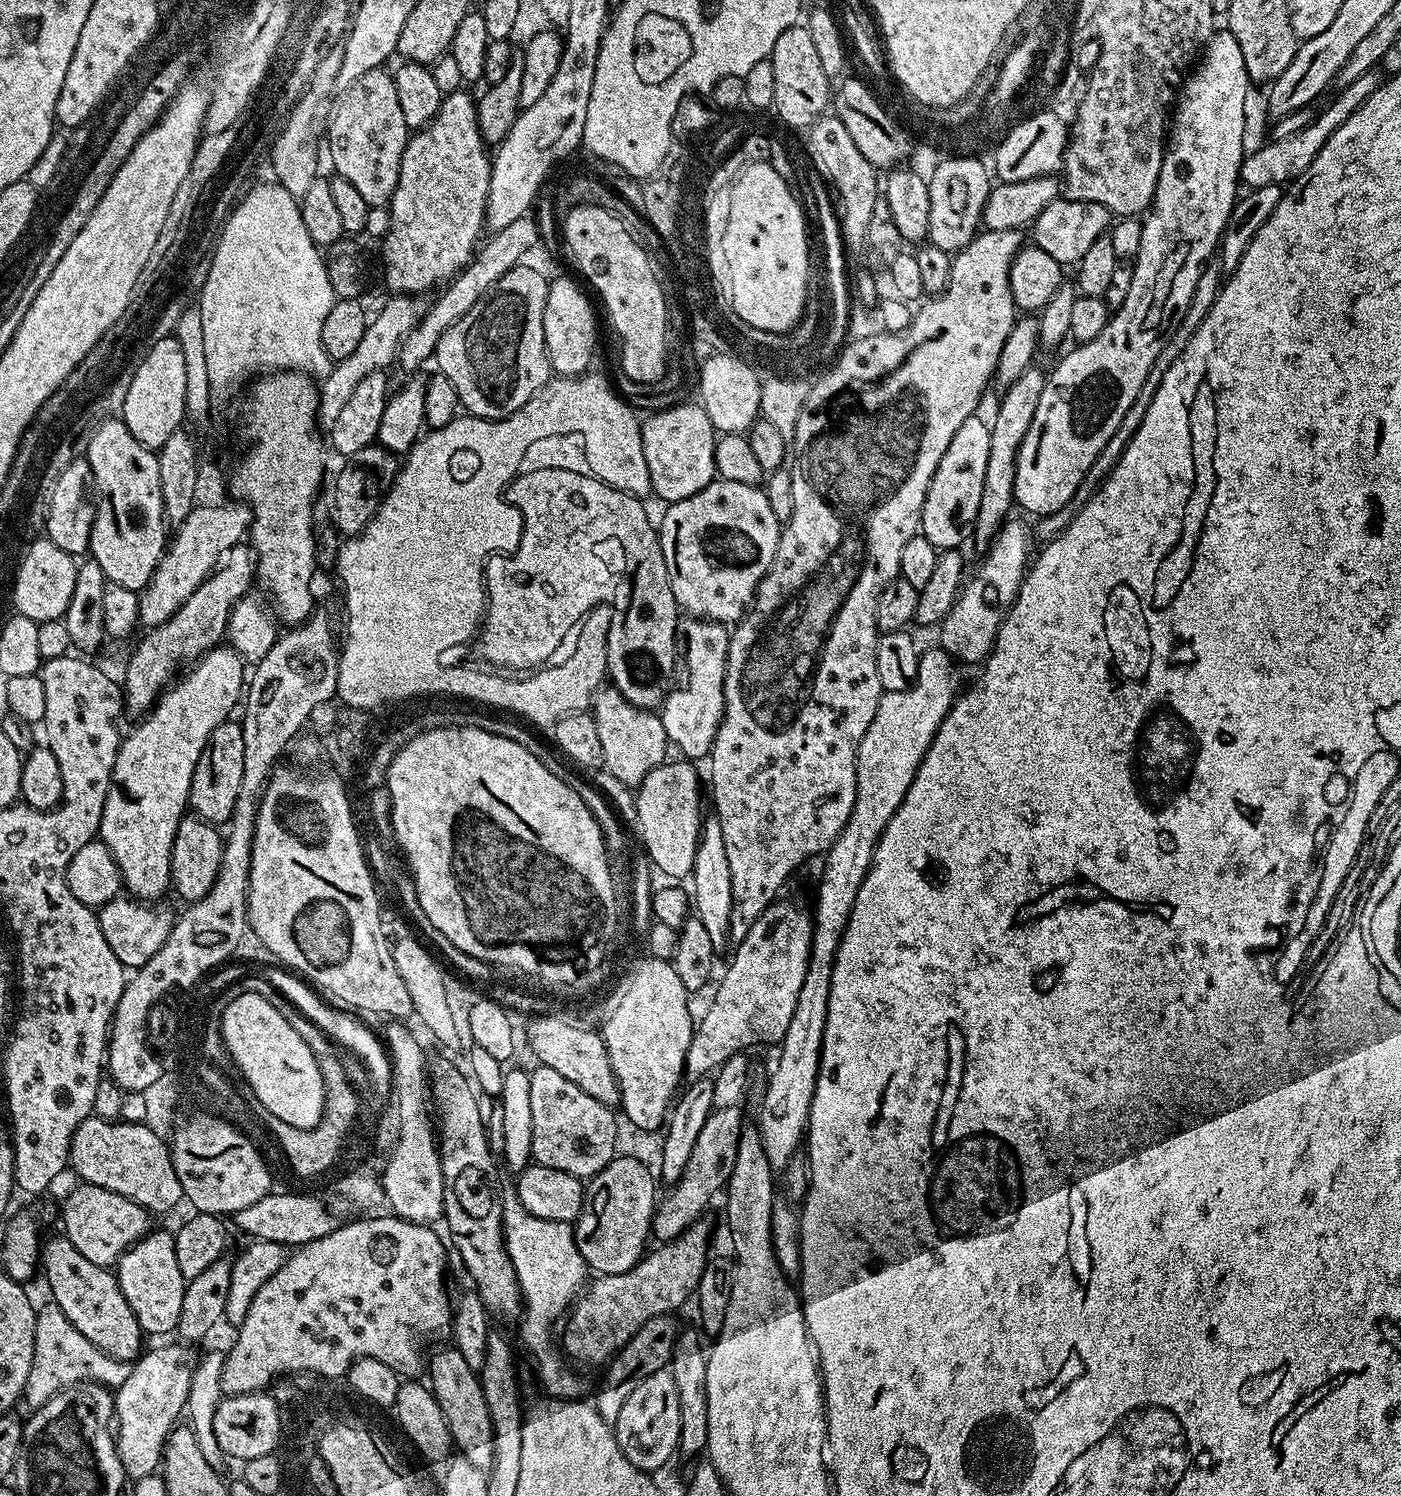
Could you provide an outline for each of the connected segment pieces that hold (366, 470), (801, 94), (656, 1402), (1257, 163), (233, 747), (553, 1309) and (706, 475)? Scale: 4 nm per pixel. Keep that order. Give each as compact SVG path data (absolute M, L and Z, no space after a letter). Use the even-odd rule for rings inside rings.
M376 442L347 457L342 464L336 476L336 493L332 496L332 504L336 507L332 512L332 520L341 532L341 537L355 538L380 509L380 501L392 489L402 464L397 453L381 448Z
M797 22L782 30L782 34L778 34L778 42L774 42L770 59L774 66L774 112L780 115L782 123L792 128L807 129L825 115L827 108L824 107L830 104L830 77L822 70L818 49L810 39L808 27Z
M671 1371L652 1374L626 1398L622 1410L614 1422L616 1441L622 1454L636 1468L643 1472L656 1474L677 1455L682 1430L682 1414L678 1414L678 1386L674 1386Z
M1376 70L1366 72L1358 79L1347 83L1344 89L1326 108L1326 116L1316 119L1312 124L1294 132L1284 134L1276 140L1247 153L1240 164L1241 183L1249 189L1264 187L1270 184L1285 185L1294 182L1312 164L1321 152L1322 146L1332 136L1332 130L1346 122L1349 115L1356 112L1368 100L1374 90L1380 88L1382 76Z
M229 718L219 724L210 734L208 745L202 750L202 758L198 758L198 766L194 766L194 778L190 782L188 808L200 820L208 824L224 826L234 814L234 804L242 783L243 768L243 730L235 719Z
M512 1182L501 1185L500 1205L503 1208L504 1244L508 1247L508 1257L512 1259L520 1283L520 1294L526 1305L519 1321L520 1336L525 1346L536 1355L540 1376L545 1386L552 1391L549 1393L556 1398L579 1397L580 1380L571 1372L573 1369L558 1351L557 1337L556 1340L552 1337L556 1319L560 1315L561 1319L571 1309L585 1287L584 1275L590 1272L576 1245L575 1227L564 1222L554 1222L553 1219L535 1218L518 1198L517 1188Z
M696 402L676 404L656 412L643 421L642 456L646 458L646 470L650 474L651 491L668 504L698 494L706 485L717 479L716 441L718 433L710 422L706 410Z

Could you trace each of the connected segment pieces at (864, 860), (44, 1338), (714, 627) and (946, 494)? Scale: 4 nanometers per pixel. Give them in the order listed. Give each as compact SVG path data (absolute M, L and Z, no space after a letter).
M951 658L944 660L921 659L918 666L917 678L912 687L904 692L887 692L880 698L880 705L874 714L874 722L870 722L870 730L860 743L858 758L856 759L856 801L854 810L842 830L842 834L835 844L828 849L824 860L824 873L820 876L820 889L816 892L816 912L812 921L812 950L810 962L806 970L806 979L802 982L802 990L798 990L798 1006L794 1006L794 1018L790 1018L790 1027L786 1029L784 1039L778 1045L780 1061L764 1088L764 1097L760 1100L760 1137L762 1138L762 1150L766 1150L766 1158L770 1158L770 1166L774 1170L783 1170L792 1163L796 1152L801 1151L802 1141L808 1131L808 1115L814 1098L814 1090L818 1082L818 1070L820 1069L820 1051L824 1045L824 1031L826 1030L826 1010L830 1002L830 984L834 974L836 955L844 938L844 931L852 917L852 907L858 898L858 890L866 878L868 868L872 865L872 855L876 849L876 843L886 830L890 818L902 806L902 798L906 798L906 790L910 790L910 782L914 782L914 774L922 762L928 748L932 745L934 734L938 726L946 718L956 702L956 697L961 695L962 680L961 665Z
M45 1302L37 1307L34 1362L27 1376L24 1395L24 1402L30 1406L29 1409L40 1408L50 1397L75 1384L100 1383L107 1388L120 1387L130 1371L131 1365L127 1361L110 1358L83 1337L56 1304Z
M685 615L676 622L676 670L672 687L658 715L668 735L669 745L681 757L700 762L712 751L718 726L724 717L724 683L730 632L718 620L702 620Z
M978 414L966 418L951 439L939 460L938 470L928 487L920 516L921 533L938 550L963 545L968 527L975 521L981 505L982 484L985 482L987 459L990 456L990 426Z

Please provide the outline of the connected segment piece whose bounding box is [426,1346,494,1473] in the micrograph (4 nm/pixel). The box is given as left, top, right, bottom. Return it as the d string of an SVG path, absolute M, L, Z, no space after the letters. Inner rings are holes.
M455 1346L447 1347L434 1353L432 1361L431 1356L427 1361L426 1372L428 1368L428 1376L432 1379L430 1391L446 1418L455 1451L466 1462L470 1462L470 1466L474 1466L479 1472L487 1473L494 1462L494 1426L490 1426L486 1394L480 1385L477 1369L466 1366L466 1358L462 1358Z

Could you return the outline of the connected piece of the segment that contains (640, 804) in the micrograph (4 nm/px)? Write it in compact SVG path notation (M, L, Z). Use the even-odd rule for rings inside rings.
M676 758L676 761L659 764L635 789L636 796L636 820L640 823L640 836L644 839L644 848L648 851L650 859L656 863L660 872L668 876L691 877L692 867L696 851L700 845L700 830L702 827L702 815L700 816L700 776L696 773L697 765L684 758Z

